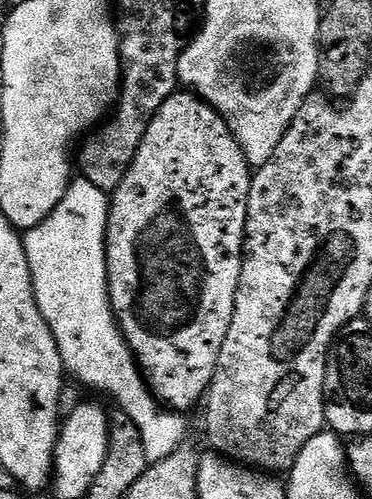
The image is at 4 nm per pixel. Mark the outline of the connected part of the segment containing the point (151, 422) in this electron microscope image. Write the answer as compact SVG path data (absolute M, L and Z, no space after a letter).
M77 176L69 180L66 195L62 195L58 207L54 207L54 211L50 211L50 215L42 219L42 223L23 234L24 250L30 263L36 302L54 335L65 374L88 389L109 393L116 400L115 408L134 419L138 435L142 435L142 447L146 447L146 459L151 463L166 459L166 455L174 455L174 451L178 451L181 445L185 444L187 437L184 436L188 433L188 425L184 422L183 412L165 411L159 400L148 390L144 374L136 364L133 350L129 349L128 342L124 340L116 323L116 317L112 314L111 299L108 296L106 259L109 202L109 194L94 187L94 183L90 183L84 177Z

